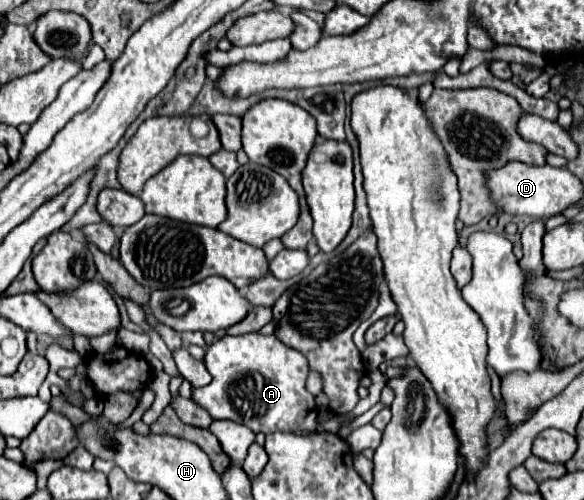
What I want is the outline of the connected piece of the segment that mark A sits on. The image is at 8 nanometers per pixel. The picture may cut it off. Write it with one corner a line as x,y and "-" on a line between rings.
258,332
240,334
240,336
224,336
208,346
204,356
206,370
212,376
208,386
192,388
192,400
206,408
214,420
234,420
248,426
254,432
296,432
298,430
316,430
316,404
314,396
306,392
306,376
308,376
308,360
298,350
282,344
274,334
262,336

